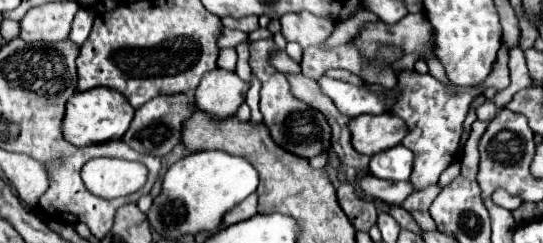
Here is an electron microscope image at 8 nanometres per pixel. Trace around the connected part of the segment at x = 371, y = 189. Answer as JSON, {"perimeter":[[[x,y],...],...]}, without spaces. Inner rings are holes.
{"perimeter":[[[375,176],[355,178],[355,186],[371,200],[381,200],[387,204],[401,204],[413,190],[409,182],[385,182]]]}

